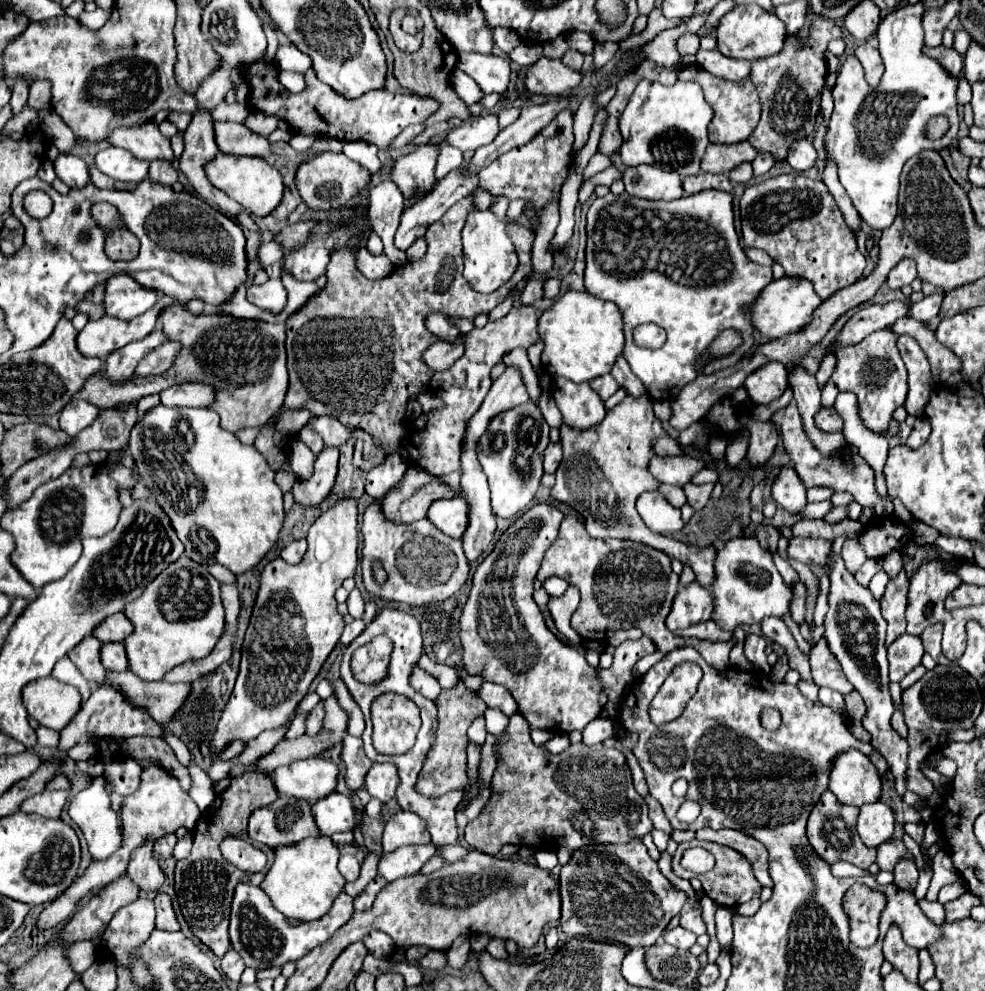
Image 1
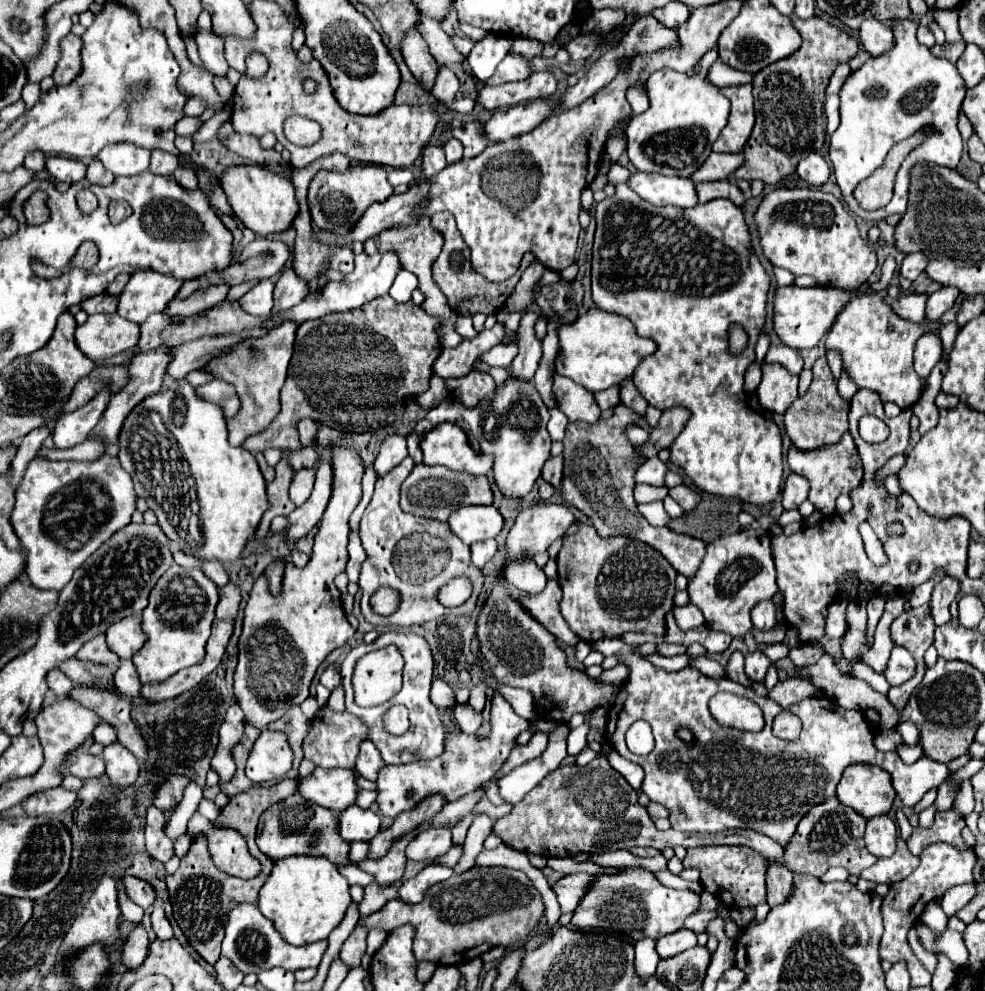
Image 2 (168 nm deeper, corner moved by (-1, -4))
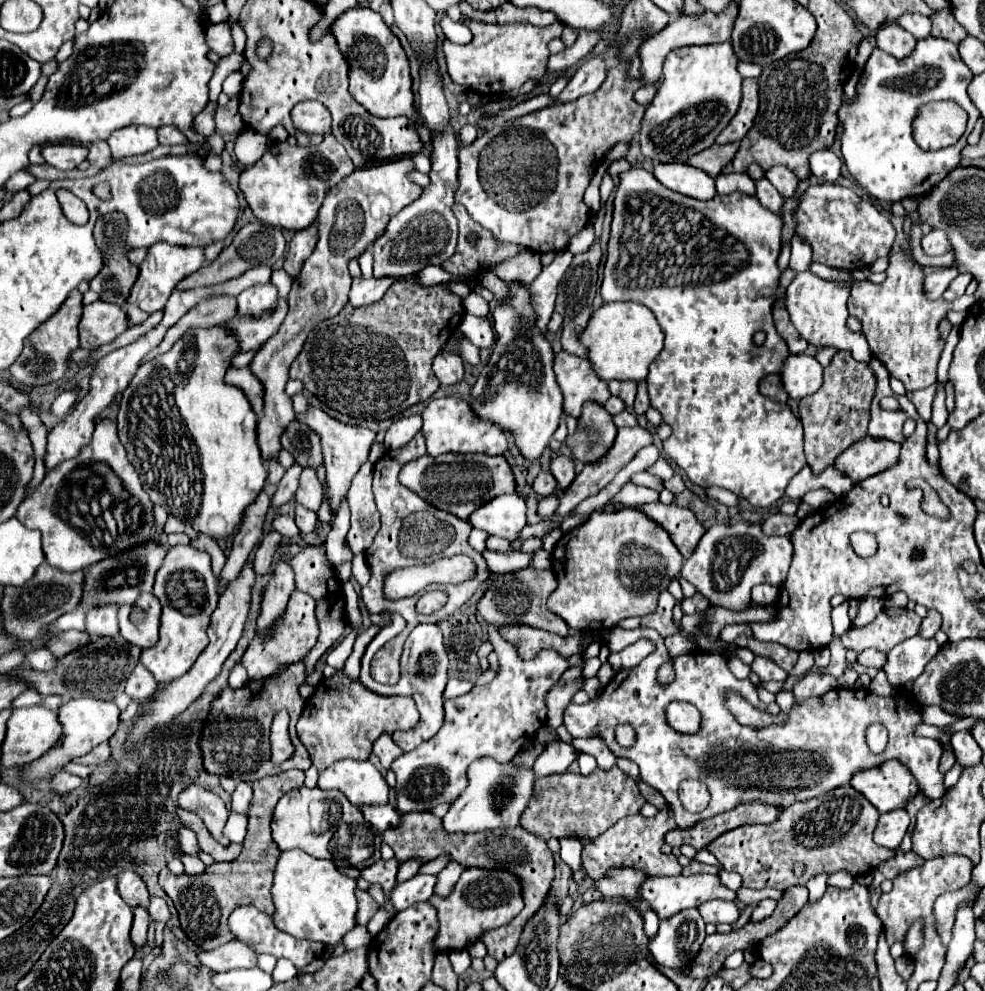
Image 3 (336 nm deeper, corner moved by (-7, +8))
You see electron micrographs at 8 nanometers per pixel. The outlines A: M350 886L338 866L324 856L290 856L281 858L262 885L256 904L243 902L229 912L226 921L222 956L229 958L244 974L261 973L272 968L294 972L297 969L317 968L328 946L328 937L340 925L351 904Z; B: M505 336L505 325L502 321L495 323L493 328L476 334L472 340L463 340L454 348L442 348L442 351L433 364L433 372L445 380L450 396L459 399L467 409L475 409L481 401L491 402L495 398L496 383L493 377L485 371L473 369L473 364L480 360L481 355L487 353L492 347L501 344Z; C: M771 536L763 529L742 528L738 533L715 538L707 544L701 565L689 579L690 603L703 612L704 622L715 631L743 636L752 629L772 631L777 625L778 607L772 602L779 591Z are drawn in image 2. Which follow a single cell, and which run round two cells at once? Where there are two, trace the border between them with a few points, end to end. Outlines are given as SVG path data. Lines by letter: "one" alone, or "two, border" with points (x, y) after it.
A: two, border (256, 903), (257, 908), (272, 922), (277, 932), (287, 943), (299, 945), (327, 938)
B: two, border (471, 367), (465, 375), (444, 379)
C: two, border (771, 600), (761, 601), (751, 610), (751, 622), (754, 627)

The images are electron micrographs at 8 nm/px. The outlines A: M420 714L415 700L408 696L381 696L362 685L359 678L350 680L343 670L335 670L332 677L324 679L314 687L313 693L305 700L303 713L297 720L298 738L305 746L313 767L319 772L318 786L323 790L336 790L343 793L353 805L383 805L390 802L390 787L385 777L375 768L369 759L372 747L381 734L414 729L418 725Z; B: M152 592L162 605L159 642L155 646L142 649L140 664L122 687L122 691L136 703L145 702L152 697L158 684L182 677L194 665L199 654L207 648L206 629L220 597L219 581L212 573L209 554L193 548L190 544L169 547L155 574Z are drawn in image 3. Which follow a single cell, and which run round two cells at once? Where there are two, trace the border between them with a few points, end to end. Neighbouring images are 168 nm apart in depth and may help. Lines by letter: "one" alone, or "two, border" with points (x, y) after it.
A: two, border (366, 760), (351, 758), (337, 760), (319, 774)
B: two, border (139, 664), (154, 676), (157, 684)

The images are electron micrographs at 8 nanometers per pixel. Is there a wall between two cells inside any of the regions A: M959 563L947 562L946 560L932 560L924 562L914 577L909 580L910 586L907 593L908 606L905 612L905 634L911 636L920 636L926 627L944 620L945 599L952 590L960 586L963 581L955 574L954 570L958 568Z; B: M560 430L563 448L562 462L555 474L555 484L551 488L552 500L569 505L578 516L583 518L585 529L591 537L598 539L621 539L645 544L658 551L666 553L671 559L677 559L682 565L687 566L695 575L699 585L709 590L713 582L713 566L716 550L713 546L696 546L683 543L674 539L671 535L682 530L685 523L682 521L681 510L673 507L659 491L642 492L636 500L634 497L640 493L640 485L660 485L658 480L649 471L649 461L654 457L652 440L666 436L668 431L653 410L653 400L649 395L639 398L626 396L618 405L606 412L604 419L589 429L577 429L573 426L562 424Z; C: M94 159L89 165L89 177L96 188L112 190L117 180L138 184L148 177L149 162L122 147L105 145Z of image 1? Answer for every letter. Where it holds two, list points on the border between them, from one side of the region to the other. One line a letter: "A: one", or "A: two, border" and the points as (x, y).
A: one
B: two, border (636, 507), (643, 522), (653, 532), (670, 536)
C: two, border (95, 162), (102, 172), (116, 180)

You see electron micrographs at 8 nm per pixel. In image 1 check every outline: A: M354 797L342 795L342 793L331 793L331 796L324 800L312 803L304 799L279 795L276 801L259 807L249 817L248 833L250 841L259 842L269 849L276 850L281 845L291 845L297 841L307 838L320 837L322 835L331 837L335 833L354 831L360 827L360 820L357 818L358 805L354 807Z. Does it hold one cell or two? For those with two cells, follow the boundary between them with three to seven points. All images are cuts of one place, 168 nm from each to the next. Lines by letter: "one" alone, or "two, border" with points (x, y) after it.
A: two, border (313, 803), (311, 811), (317, 828), (323, 834)

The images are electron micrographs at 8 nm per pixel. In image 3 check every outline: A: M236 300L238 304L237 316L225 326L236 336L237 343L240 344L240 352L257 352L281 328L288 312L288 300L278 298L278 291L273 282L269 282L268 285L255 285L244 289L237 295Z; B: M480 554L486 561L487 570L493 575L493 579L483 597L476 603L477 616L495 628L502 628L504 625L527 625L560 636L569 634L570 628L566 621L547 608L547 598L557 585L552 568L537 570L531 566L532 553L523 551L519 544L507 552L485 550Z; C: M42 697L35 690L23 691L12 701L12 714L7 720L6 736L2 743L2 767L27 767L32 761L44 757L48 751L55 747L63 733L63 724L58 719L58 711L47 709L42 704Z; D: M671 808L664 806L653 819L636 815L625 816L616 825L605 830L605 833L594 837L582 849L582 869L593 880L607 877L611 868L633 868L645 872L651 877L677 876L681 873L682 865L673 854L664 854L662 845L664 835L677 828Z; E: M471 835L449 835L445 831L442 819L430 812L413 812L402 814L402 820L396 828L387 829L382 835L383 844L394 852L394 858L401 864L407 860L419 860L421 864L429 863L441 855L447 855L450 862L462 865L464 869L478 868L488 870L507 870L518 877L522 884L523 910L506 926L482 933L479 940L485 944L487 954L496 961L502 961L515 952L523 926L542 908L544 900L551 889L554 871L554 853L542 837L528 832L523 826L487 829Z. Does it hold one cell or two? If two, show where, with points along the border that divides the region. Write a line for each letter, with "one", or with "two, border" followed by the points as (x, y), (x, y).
A: two, border (278, 298), (272, 311), (264, 316), (237, 316)
B: two, border (530, 566), (511, 572), (493, 575)
C: two, border (41, 703), (26, 706), (12, 708)
D: one
E: one

